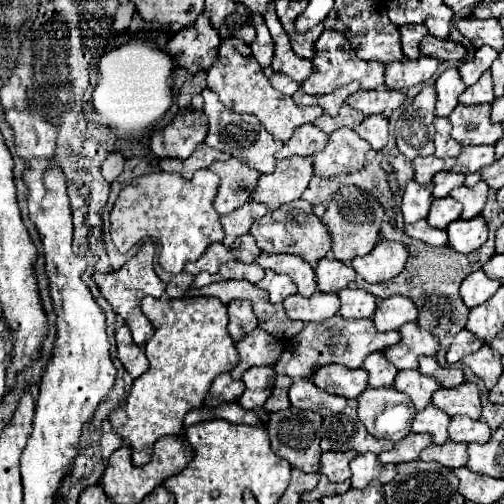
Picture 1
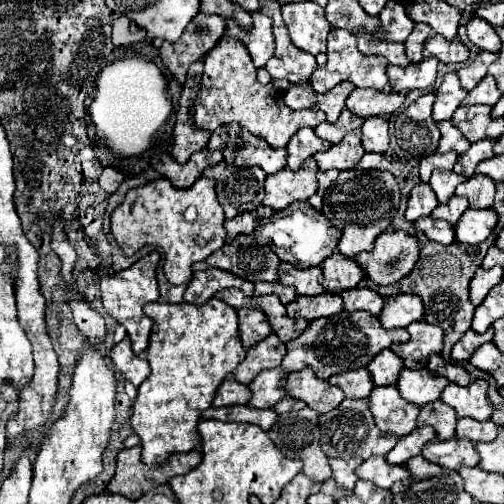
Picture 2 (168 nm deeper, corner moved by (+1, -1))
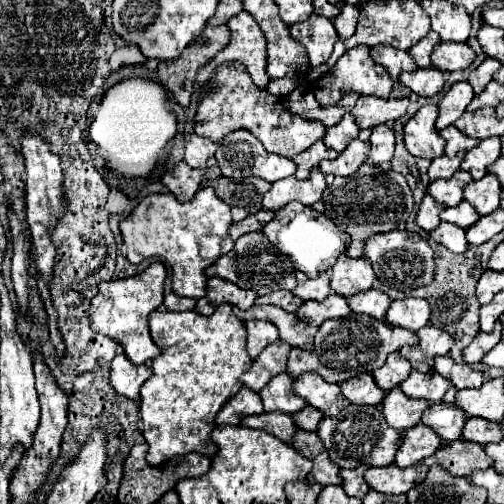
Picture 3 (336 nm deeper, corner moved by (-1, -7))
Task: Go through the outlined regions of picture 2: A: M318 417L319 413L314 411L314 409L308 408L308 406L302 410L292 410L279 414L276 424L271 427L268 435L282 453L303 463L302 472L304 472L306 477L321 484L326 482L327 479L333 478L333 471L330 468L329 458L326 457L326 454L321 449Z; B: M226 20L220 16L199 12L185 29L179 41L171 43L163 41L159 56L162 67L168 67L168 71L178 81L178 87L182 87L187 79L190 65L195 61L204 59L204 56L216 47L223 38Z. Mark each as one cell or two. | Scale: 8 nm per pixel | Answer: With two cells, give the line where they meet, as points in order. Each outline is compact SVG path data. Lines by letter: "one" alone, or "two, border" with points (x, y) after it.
A: one
B: one

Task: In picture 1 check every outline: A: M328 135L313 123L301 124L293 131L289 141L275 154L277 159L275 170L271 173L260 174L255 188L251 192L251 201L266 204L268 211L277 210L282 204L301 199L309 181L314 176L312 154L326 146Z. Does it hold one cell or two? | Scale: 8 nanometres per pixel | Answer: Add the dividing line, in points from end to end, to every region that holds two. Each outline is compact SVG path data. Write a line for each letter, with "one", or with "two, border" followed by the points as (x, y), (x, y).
A: two, border (311, 156), (295, 154), (277, 161)

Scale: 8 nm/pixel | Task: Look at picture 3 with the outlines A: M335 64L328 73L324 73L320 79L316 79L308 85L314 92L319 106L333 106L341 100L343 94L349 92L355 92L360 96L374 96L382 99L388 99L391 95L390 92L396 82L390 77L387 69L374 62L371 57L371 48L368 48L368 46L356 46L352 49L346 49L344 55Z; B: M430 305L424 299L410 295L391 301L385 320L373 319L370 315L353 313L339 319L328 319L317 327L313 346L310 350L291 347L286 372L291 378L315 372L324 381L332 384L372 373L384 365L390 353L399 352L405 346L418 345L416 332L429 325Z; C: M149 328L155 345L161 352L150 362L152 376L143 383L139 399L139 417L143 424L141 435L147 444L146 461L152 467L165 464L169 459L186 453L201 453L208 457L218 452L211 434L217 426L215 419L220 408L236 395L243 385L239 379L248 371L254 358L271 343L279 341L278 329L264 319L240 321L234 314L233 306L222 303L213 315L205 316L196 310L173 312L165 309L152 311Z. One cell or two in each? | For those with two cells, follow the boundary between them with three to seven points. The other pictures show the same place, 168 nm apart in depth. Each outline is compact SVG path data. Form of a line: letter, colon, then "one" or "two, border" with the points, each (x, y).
A: one
B: two, border (384, 320), (394, 326), (402, 326), (415, 332)
C: two, border (243, 322), (246, 333), (245, 347), (247, 354), (252, 360)

